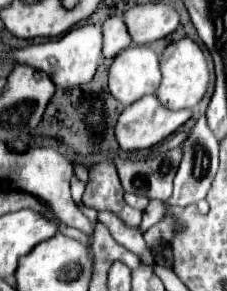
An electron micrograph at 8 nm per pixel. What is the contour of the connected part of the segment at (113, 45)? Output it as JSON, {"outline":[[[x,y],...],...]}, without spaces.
{"outline":[[[109,17],[103,23],[103,57],[113,59],[123,49],[127,49],[133,41],[129,41],[129,33],[125,33],[125,23],[121,17]]]}

